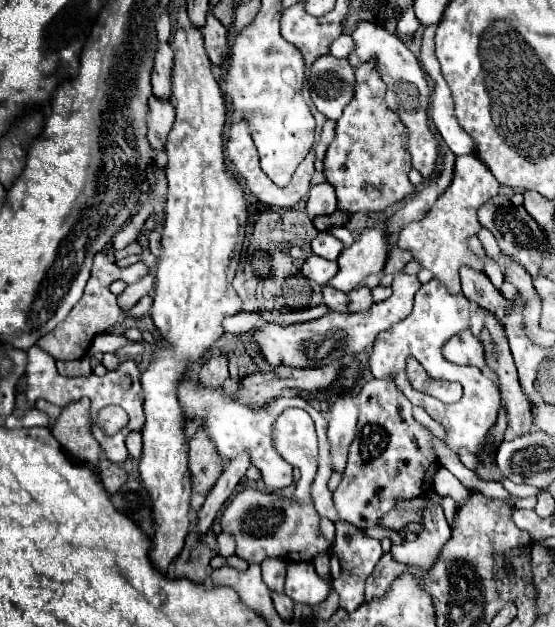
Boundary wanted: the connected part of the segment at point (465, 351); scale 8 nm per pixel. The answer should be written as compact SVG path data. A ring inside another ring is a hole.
M464 330L464 332L452 336L446 342L446 346L442 348L442 354L450 362L470 364L470 366L484 368L484 350L482 350L482 344L480 344L480 340L470 330Z

